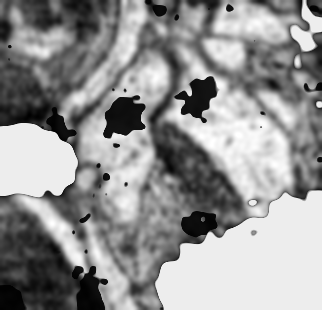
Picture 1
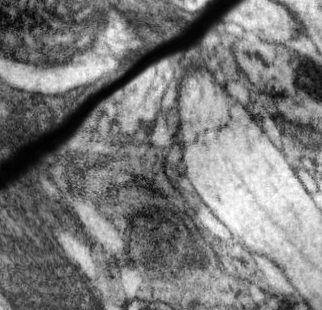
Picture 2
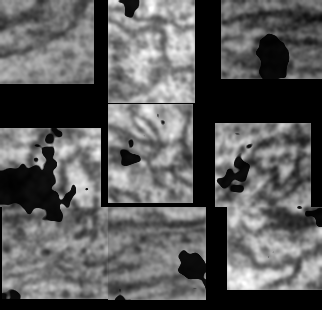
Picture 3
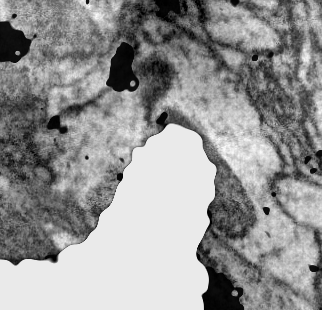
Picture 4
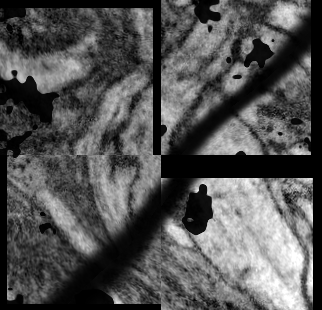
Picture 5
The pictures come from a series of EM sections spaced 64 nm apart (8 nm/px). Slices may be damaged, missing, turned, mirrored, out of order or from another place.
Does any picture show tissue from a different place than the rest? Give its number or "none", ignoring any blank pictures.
3

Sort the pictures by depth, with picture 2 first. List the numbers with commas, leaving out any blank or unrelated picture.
2, 5, 1, 4

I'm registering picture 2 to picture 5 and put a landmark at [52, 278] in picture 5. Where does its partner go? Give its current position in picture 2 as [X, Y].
[6, 238]

